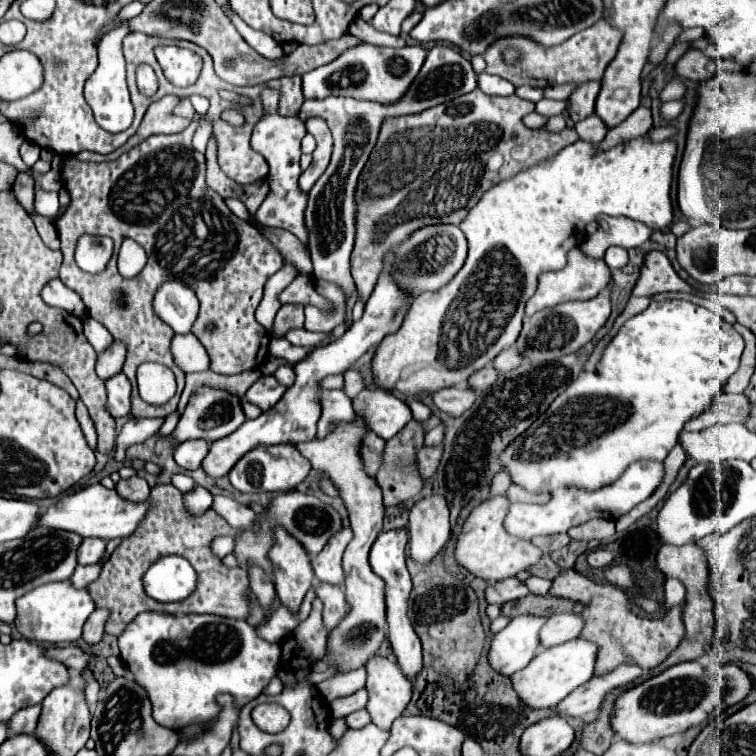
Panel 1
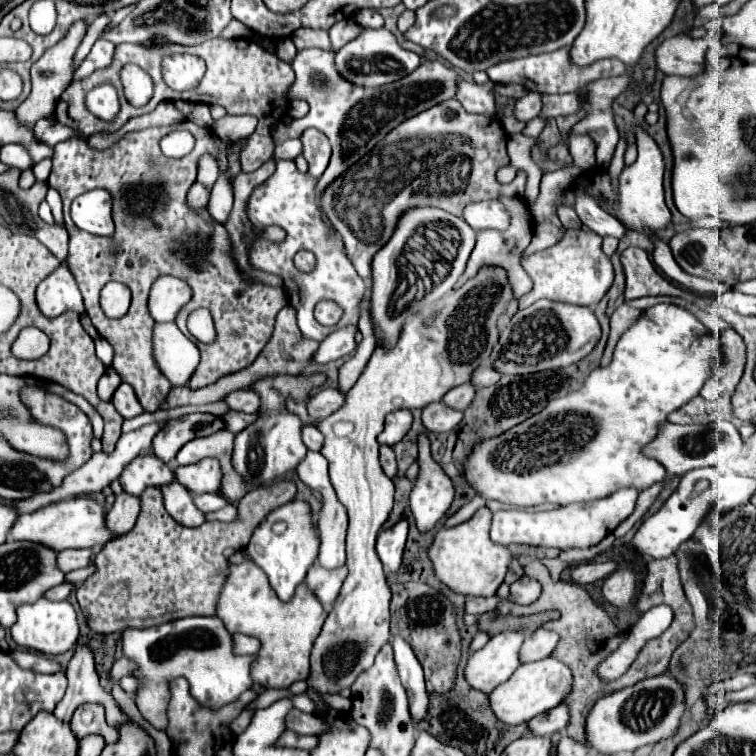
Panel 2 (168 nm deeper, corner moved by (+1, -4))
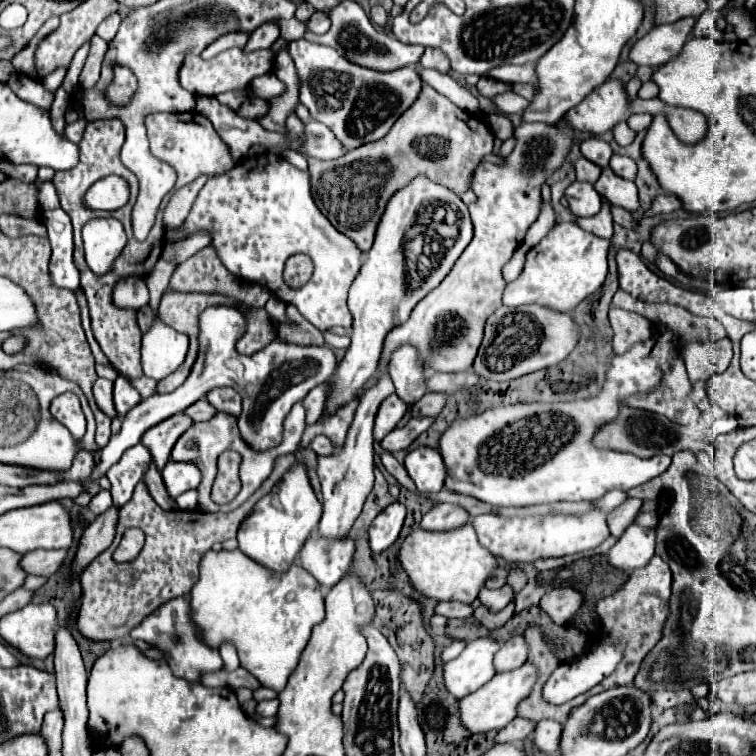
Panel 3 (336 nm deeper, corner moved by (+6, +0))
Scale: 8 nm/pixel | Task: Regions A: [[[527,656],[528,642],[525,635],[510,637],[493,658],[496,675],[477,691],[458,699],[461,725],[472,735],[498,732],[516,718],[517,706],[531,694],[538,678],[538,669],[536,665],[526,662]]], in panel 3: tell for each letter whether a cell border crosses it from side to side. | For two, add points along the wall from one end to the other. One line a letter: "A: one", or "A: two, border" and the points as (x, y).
A: two, border (526, 662), (511, 670), (496, 673)

